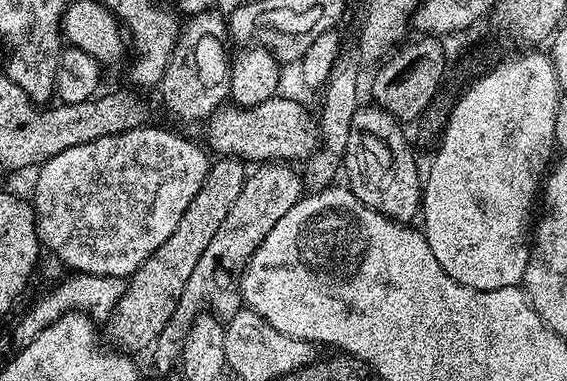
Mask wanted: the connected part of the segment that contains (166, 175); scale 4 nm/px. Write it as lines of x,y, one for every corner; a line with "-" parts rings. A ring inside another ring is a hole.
146,126
127,130
123,134
99,138
95,142
83,142
83,146
71,146
71,150
63,150
63,154
55,154
55,158
51,158
36,169
37,181
33,184
31,203
33,213
37,216
37,239
44,247
46,244
74,273
124,278
132,276
135,270
139,270
139,266
143,266
143,262
147,262
147,258
151,258
151,254
155,254
155,250
159,250
159,246
163,246
163,242
167,242
167,238
171,238
175,226
179,226
179,218
183,218
183,210
191,206
191,198
195,198
199,187
206,180
211,163
208,151
201,144
200,147
195,141
188,140
187,137
180,136
177,132
168,132
165,128
153,127

